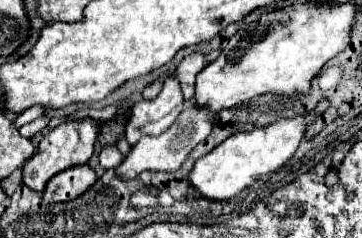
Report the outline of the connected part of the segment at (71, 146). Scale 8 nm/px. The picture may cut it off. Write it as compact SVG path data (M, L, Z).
M85 118L85 120L79 120L79 122L65 122L53 130L49 130L39 146L37 146L37 152L23 164L23 184L29 186L31 190L35 192L43 192L47 182L67 170L67 168L73 168L73 166L81 166L81 164L87 164L87 160L93 156L93 144L95 144L95 138L97 138L97 132L99 132L99 122L91 120L91 118Z

